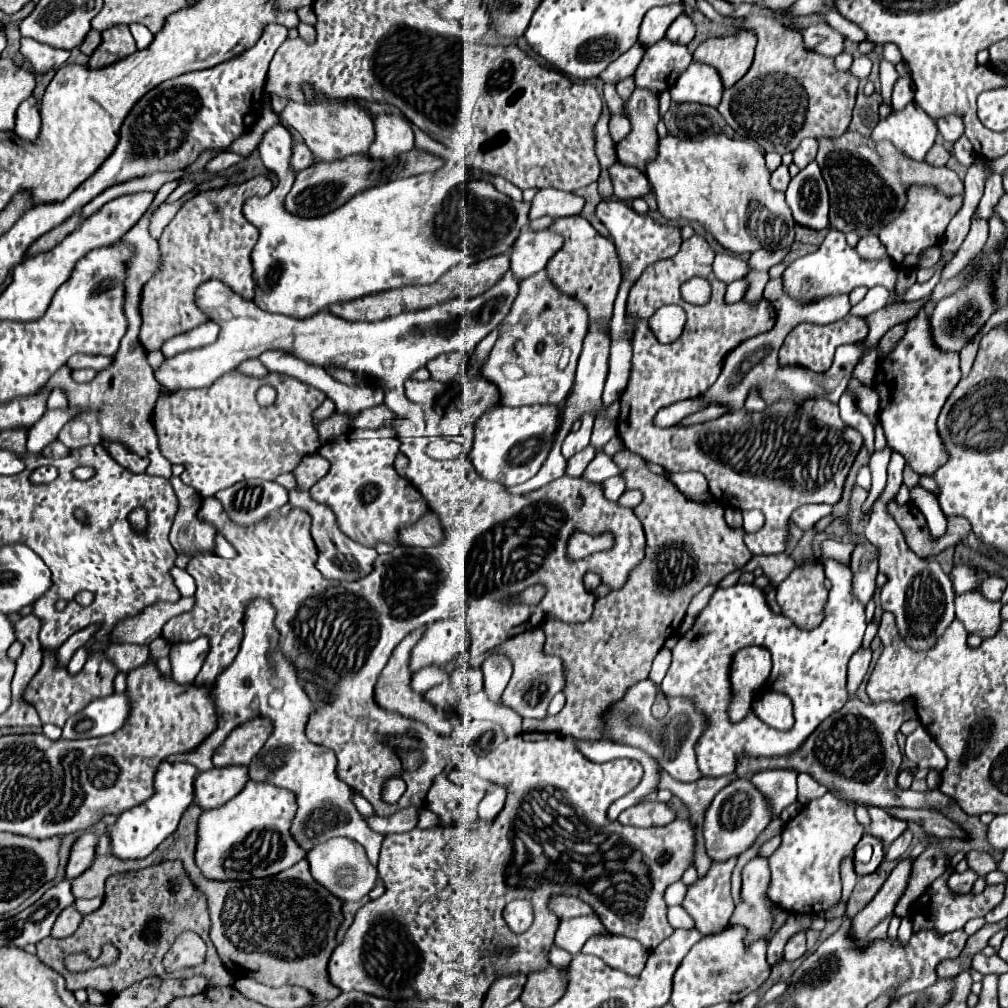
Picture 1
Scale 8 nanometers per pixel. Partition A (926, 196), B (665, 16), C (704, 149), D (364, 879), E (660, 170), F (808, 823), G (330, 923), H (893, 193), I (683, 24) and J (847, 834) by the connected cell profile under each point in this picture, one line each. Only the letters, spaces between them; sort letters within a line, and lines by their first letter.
A
B
C E
D
F J
G
H
I

